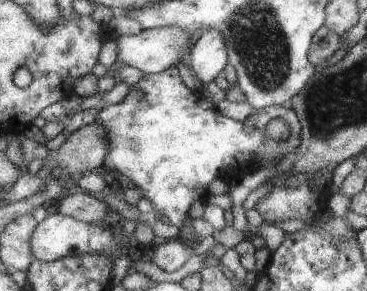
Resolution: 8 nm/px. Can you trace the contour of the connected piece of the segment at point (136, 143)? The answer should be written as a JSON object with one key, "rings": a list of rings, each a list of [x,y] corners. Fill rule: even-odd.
{"rings":[[[169,67],[167,71],[157,74],[145,74],[143,79],[137,81],[130,87],[129,93],[119,103],[105,105],[92,122],[103,125],[109,129],[109,143],[111,151],[105,159],[105,165],[100,170],[106,175],[120,174],[133,181],[147,199],[151,199],[155,216],[158,221],[171,223],[179,229],[185,227],[185,219],[189,215],[189,209],[197,203],[204,202],[209,195],[209,185],[215,179],[233,181],[240,174],[246,173],[248,167],[254,169],[259,161],[265,157],[277,157],[295,151],[302,142],[301,119],[291,108],[282,106],[269,106],[255,109],[249,121],[236,121],[229,118],[213,104],[205,93],[197,93],[183,83],[179,76],[179,69]],[[275,119],[283,119],[291,127],[291,137],[287,141],[275,141],[267,135],[265,127]]]}

